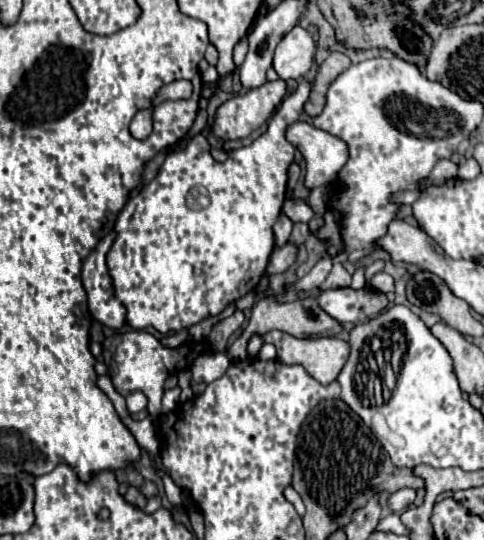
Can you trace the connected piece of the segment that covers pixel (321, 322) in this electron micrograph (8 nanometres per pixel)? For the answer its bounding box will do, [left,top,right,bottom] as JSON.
[227,296,342,362]

